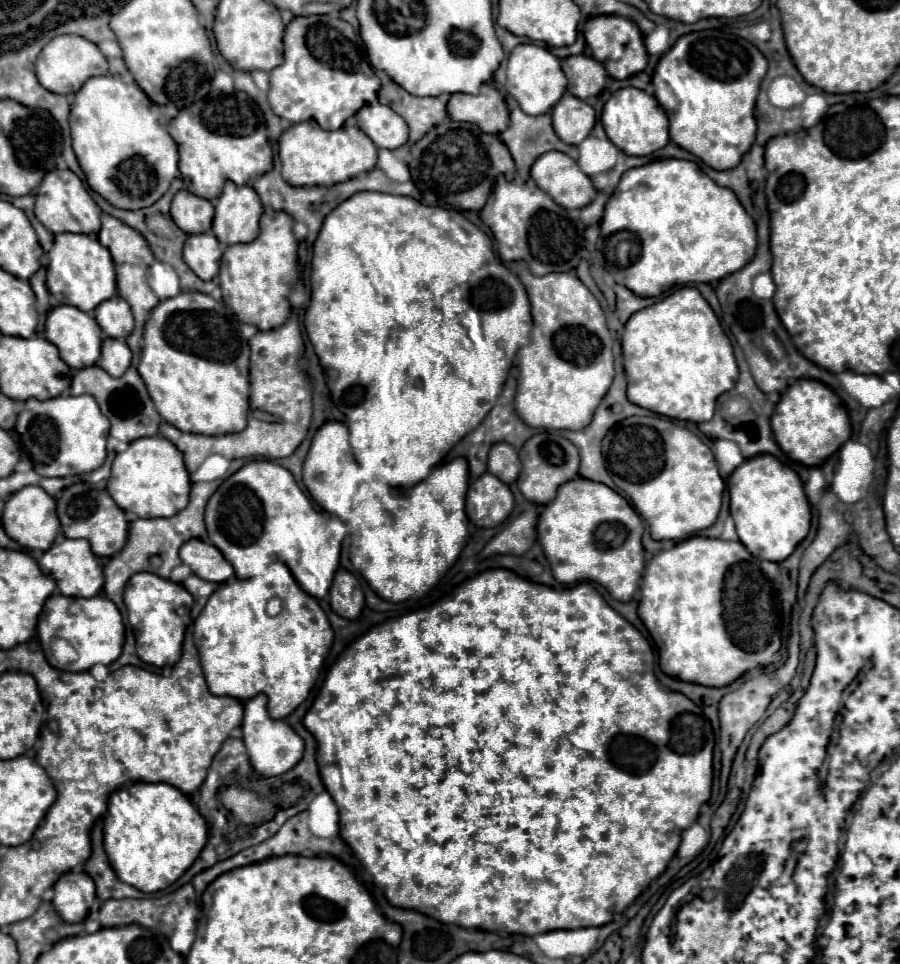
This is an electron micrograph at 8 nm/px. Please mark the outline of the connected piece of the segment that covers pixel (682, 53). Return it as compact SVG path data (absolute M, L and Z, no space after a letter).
M723 31L683 35L655 67L655 99L669 117L670 141L723 171L739 165L755 141L755 97L767 73L767 61L749 41Z

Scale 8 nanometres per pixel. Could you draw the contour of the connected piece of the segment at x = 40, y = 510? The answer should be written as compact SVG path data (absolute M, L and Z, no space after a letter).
M27 485L21 491L13 493L11 499L5 503L1 525L9 533L9 537L13 537L21 547L47 551L53 545L53 541L59 533L59 527L61 527L55 509L57 509L57 505L55 505L55 499L51 495L47 495L41 487Z

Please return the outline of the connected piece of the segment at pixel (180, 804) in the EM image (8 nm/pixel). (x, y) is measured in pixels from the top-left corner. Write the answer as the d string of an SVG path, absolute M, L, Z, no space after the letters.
M137 781L109 797L103 837L117 877L143 893L155 893L175 883L193 865L207 843L207 825L191 799L177 787Z

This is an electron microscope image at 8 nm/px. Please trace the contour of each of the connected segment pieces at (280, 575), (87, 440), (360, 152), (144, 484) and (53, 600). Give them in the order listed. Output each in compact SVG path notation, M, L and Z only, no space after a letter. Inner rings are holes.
M277 561L271 563L261 575L219 585L201 615L195 619L193 639L213 695L229 695L247 701L257 693L265 693L269 699L269 715L273 719L285 719L307 699L313 683L317 681L323 661L333 645L333 629L317 599L309 597L309 593L297 585L297 579L285 563Z
M61 395L47 401L29 399L25 401L25 409L17 417L15 431L21 435L21 443L29 453L35 471L43 477L67 477L67 475L89 473L101 467L105 461L105 441L109 435L109 419L101 413L97 401L93 401L93 397L89 395L81 395L81 397Z
M303 121L283 131L279 137L279 157L283 163L283 179L291 187L331 187L371 171L377 163L377 147L355 123L345 123L339 131L323 131L315 121Z
M141 437L131 441L127 451L113 461L107 491L115 505L137 517L173 517L189 503L191 479L185 469L183 453L165 437Z
M51 595L49 601L45 603L45 609L39 617L39 625L37 625L37 633L41 639L41 647L43 653L47 657L47 661L63 671L87 671L93 665L101 663L101 665L109 665L113 663L123 649L123 641L125 641L125 627L123 627L123 617L119 613L119 609L115 607L113 601L109 601L103 595L91 597L91 599L75 599L75 597L65 597L65 595ZM53 639L65 639L73 645L73 649L77 651L77 661L67 663L67 665L59 665L55 661L55 657L51 655L51 641Z

